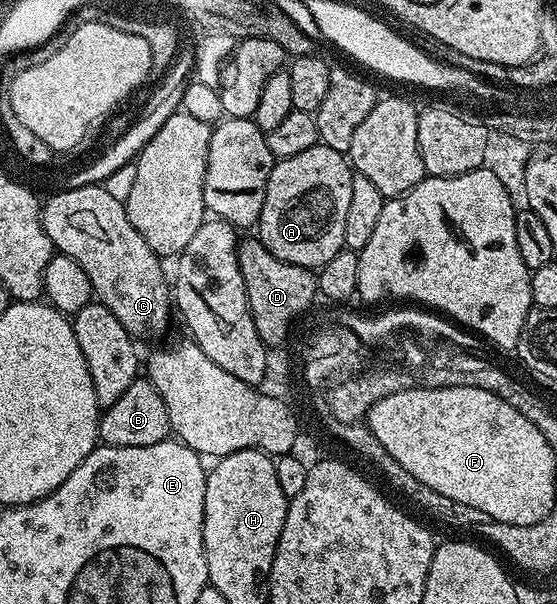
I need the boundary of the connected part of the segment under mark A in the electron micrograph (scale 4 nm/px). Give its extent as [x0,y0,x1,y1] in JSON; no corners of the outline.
[258,145,354,271]

